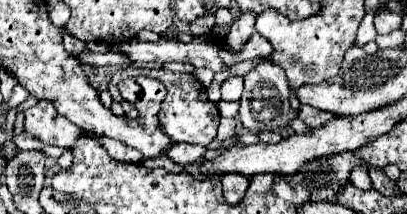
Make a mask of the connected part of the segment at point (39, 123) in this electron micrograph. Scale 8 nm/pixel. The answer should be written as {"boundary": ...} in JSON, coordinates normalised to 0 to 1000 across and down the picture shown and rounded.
{"boundary":[[[93,472],[59,528],[59,547],[59,612],[113,678],[177,687],[197,640],[206,640],[201,603],[143,537],[143,519],[113,472]]]}

